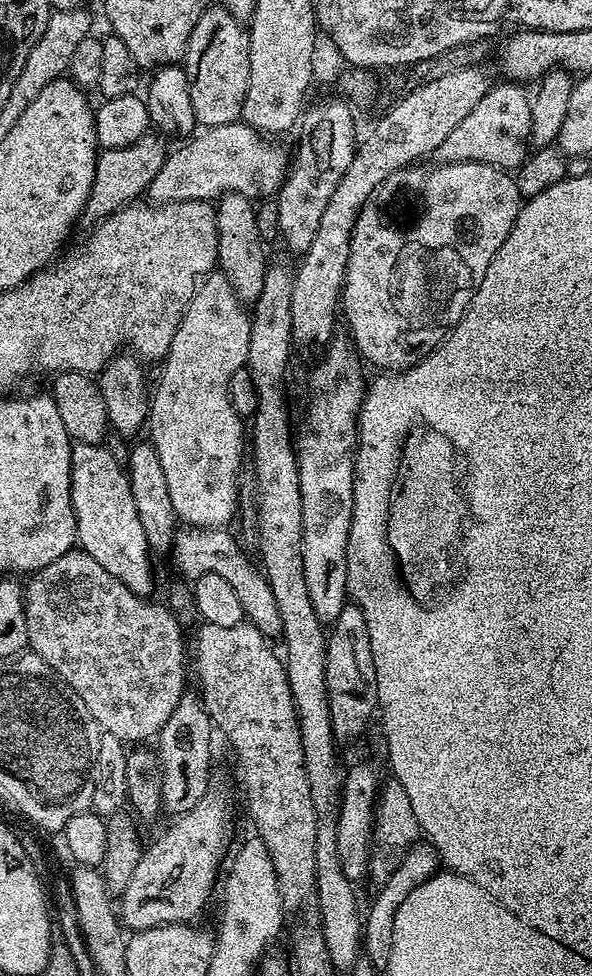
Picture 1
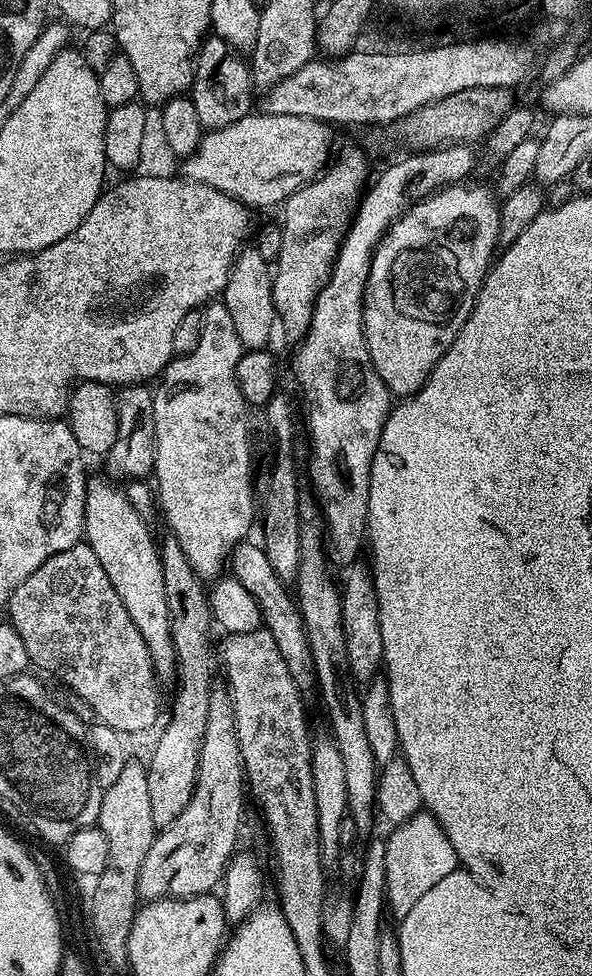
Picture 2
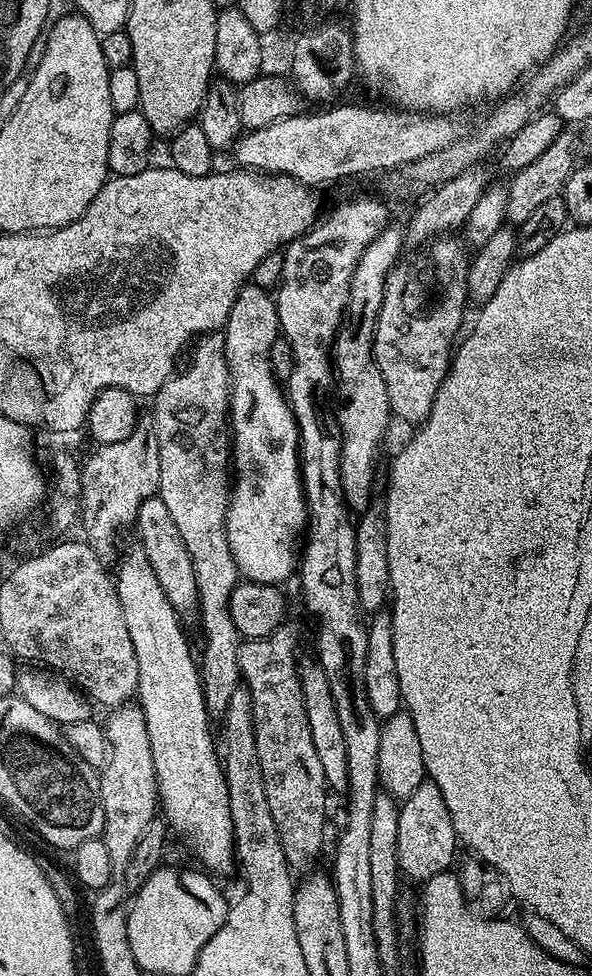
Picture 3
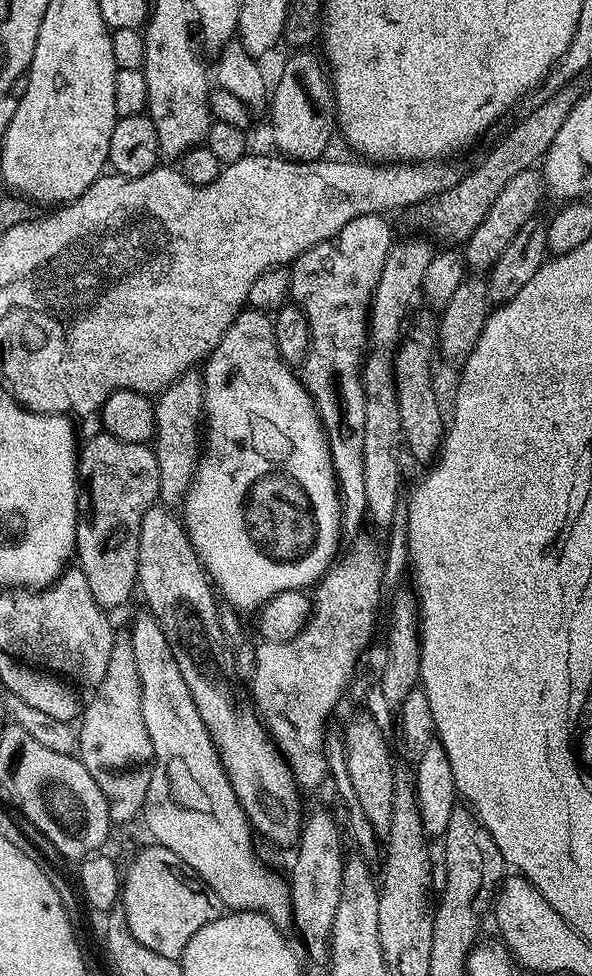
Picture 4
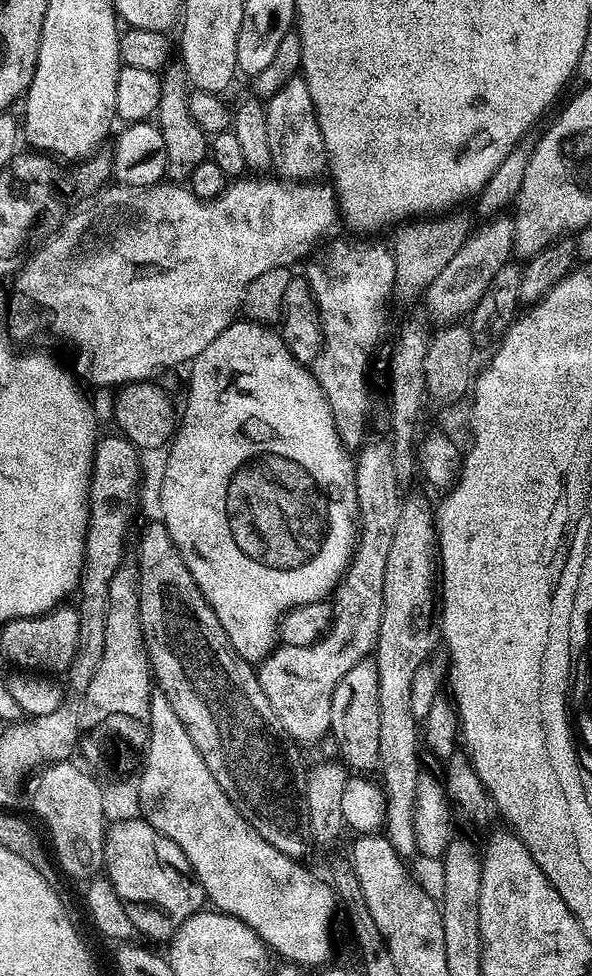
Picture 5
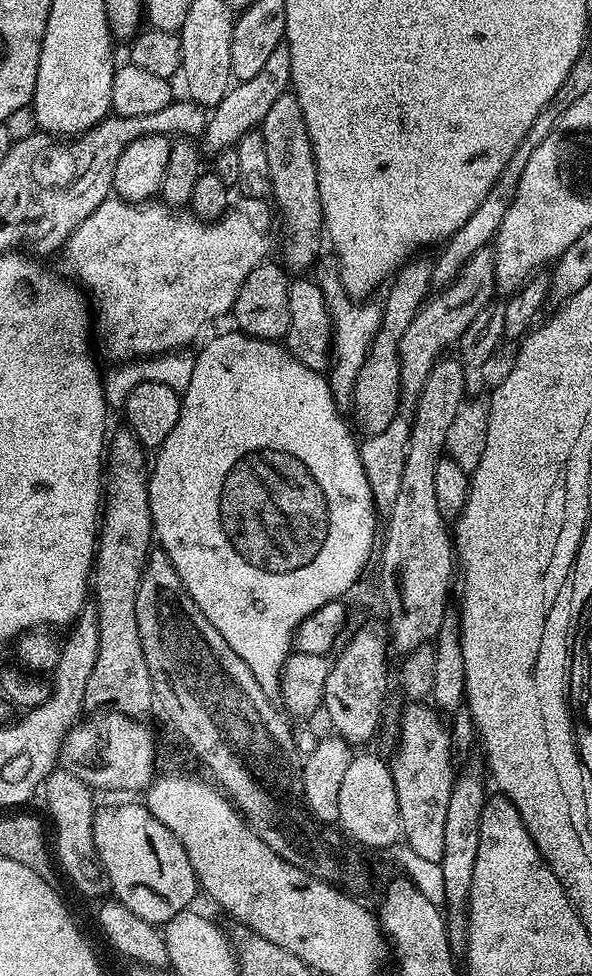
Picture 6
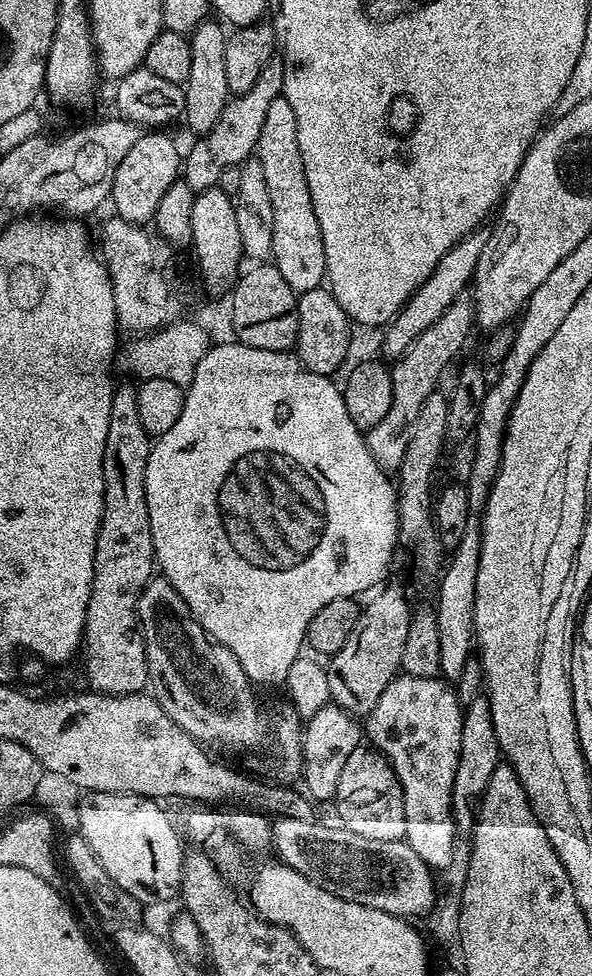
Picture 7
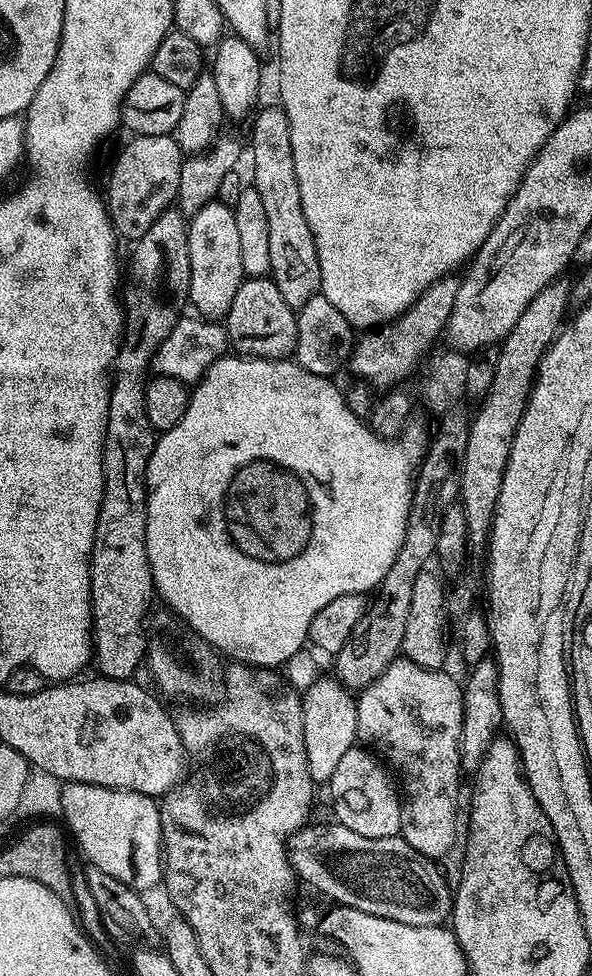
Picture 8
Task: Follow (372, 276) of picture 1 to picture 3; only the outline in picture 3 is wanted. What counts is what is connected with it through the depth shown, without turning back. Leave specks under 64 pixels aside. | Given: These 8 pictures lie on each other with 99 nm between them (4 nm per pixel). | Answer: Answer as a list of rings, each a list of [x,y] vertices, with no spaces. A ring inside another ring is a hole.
[[[445,234],[397,259],[396,265],[384,279],[382,310],[378,310],[372,353],[386,384],[389,410],[397,421],[405,420],[406,423],[412,424],[411,426],[423,424],[434,406],[438,390],[444,385],[454,355],[454,345],[461,335],[460,323],[464,320],[464,303],[468,304],[470,300],[467,290],[469,259],[470,252],[463,239]]]

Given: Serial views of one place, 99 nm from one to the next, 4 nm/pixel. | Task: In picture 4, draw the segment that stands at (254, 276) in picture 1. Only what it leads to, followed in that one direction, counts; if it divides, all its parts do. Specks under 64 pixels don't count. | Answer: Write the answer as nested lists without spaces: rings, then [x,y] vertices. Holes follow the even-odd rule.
[[[245,310],[226,330],[222,342],[206,358],[202,368],[204,381],[204,419],[206,435],[202,440],[202,455],[196,465],[196,477],[188,488],[182,501],[182,523],[188,532],[190,542],[198,554],[204,571],[208,573],[209,581],[221,597],[225,596],[227,603],[241,613],[255,613],[272,594],[282,594],[282,590],[308,590],[319,581],[320,577],[332,567],[337,559],[336,547],[342,541],[340,527],[340,487],[336,484],[336,475],[332,459],[328,454],[328,438],[324,427],[320,424],[320,416],[316,413],[310,394],[304,389],[303,383],[298,382],[290,374],[286,361],[280,356],[278,342],[272,329],[273,317],[267,311]]]

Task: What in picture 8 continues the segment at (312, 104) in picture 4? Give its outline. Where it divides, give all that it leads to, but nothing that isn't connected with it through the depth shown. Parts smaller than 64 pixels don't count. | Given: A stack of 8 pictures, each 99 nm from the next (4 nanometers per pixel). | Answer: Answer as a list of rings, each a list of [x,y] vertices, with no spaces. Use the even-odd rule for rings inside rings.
[[[261,107],[251,117],[252,124],[252,180],[262,198],[270,225],[270,273],[282,299],[298,310],[320,292],[320,267],[314,234],[306,226],[302,214],[302,194],[298,194],[298,174],[294,174],[294,149],[290,146],[290,122],[283,107]]]

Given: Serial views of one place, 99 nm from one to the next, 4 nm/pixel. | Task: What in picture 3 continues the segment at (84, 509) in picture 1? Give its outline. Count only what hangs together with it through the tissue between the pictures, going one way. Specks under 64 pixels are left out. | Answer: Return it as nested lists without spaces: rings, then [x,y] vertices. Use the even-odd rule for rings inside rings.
[[[132,542],[128,549],[119,553],[118,559],[115,561],[114,579],[116,581],[116,593],[118,594],[118,602],[122,602],[122,614],[126,621],[126,630],[130,633],[130,642],[134,642],[134,658],[138,658],[138,706],[144,712],[146,718],[146,730],[150,734],[150,750],[154,758],[154,770],[156,771],[156,791],[158,793],[158,804],[162,809],[162,815],[171,831],[176,832],[192,847],[192,852],[205,864],[203,867],[209,873],[228,872],[237,863],[235,834],[232,829],[230,816],[230,798],[227,792],[227,778],[224,776],[224,766],[222,763],[221,753],[216,752],[216,744],[212,741],[212,724],[213,721],[208,715],[208,707],[204,701],[204,687],[200,685],[200,669],[198,667],[197,657],[192,657],[192,648],[188,645],[188,636],[184,633],[184,628],[180,625],[182,620],[181,613],[174,610],[174,606],[170,606],[170,600],[166,598],[166,594],[162,591],[162,586],[158,583],[158,578],[154,575],[154,566],[150,566],[150,562],[146,558],[146,550],[142,550],[142,546],[138,542]]]

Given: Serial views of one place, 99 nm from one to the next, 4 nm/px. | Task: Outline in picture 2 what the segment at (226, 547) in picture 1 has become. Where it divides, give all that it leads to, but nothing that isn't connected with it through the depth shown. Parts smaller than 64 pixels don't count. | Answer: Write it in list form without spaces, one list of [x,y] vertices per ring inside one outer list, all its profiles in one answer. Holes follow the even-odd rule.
[[[245,538],[234,546],[230,557],[230,572],[238,582],[250,592],[250,598],[258,602],[263,627],[278,642],[278,654],[282,662],[286,662],[288,676],[294,678],[296,688],[301,694],[308,694],[316,688],[316,671],[314,670],[314,654],[310,654],[310,642],[306,638],[304,623],[300,617],[300,605],[294,599],[289,585],[280,580],[274,567],[259,543],[251,544]]]

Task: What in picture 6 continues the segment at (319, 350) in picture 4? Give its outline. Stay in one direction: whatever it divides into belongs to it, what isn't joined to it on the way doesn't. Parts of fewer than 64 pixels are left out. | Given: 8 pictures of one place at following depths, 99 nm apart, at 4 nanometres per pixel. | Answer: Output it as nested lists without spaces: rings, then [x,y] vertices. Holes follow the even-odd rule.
[[[332,262],[322,264],[315,269],[315,272],[317,272],[314,272],[314,279],[320,285],[322,294],[328,303],[328,313],[332,316],[334,363],[330,368],[330,387],[332,397],[336,399],[336,407],[344,410],[351,405],[352,391],[354,390],[355,379],[358,377],[358,370],[362,369],[372,340],[375,338],[377,330],[379,330],[382,308],[379,303],[368,304],[372,302],[361,302],[359,299],[353,298],[340,279],[339,267]]]

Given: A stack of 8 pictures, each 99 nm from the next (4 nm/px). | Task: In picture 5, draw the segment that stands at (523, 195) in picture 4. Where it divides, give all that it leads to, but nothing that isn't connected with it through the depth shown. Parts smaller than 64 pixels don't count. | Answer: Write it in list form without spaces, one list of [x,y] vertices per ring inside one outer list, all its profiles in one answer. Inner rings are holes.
[[[497,214],[483,221],[484,225],[471,233],[468,240],[458,250],[458,254],[451,258],[442,269],[442,274],[434,279],[426,291],[426,298],[432,310],[431,315],[437,316],[440,322],[454,322],[460,317],[467,317],[475,304],[479,302],[487,288],[494,280],[494,276],[514,256],[516,246],[516,221],[511,215]]]

